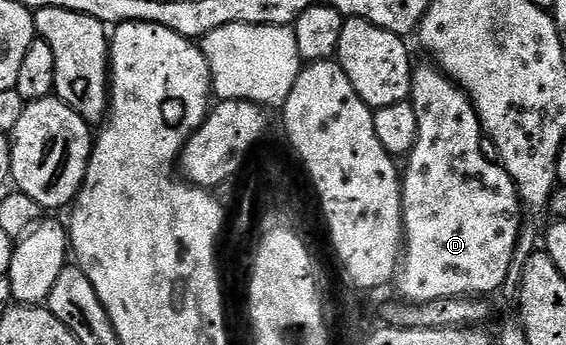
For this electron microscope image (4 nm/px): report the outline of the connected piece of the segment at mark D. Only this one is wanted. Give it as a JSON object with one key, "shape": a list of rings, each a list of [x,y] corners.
{"shape":[[[433,65],[413,68],[409,103],[416,109],[416,145],[411,149],[401,172],[402,234],[404,246],[396,284],[403,300],[427,303],[437,299],[486,297],[501,292],[508,277],[514,252],[519,250],[518,230],[524,220],[524,208],[512,177],[498,163],[480,153],[484,138],[470,98],[444,72]]]}

